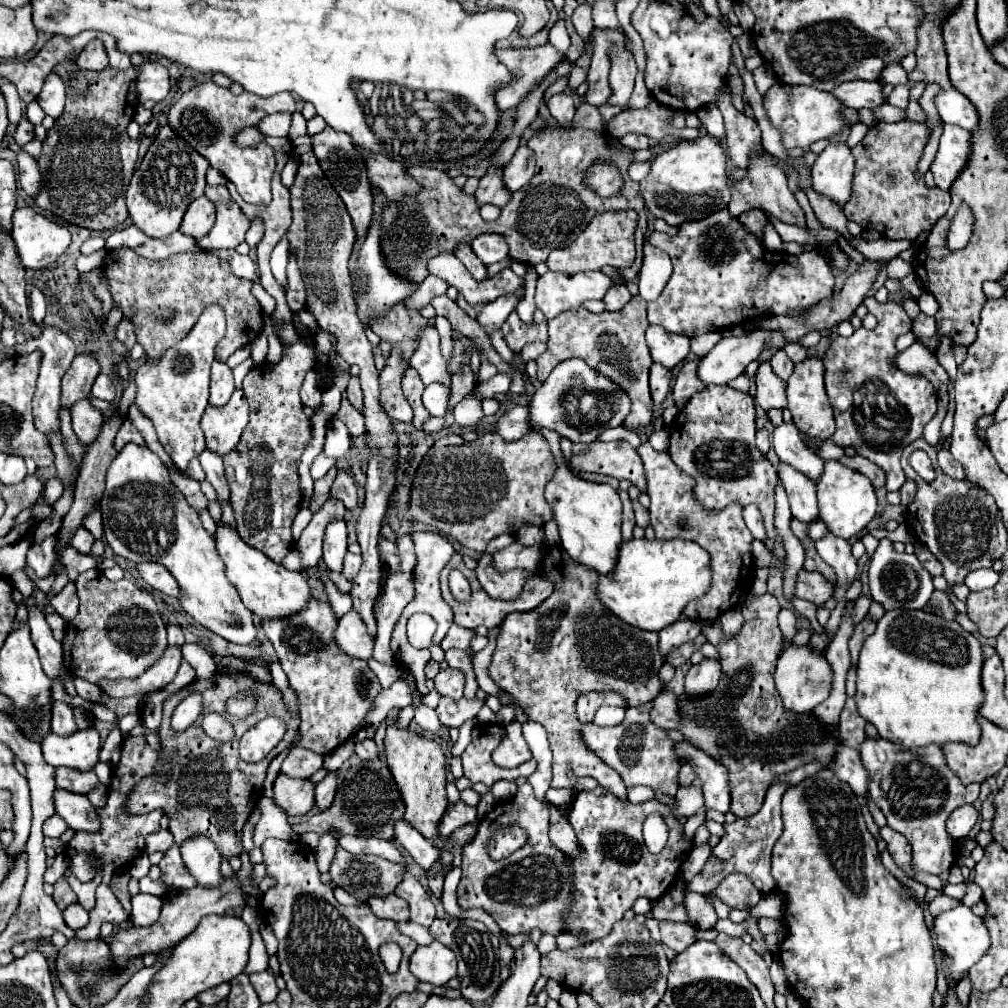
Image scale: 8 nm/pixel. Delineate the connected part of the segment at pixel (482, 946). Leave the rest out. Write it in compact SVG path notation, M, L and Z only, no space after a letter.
M436 919L430 925L430 933L436 941L448 945L458 959L458 979L460 995L472 1003L482 1003L496 995L502 981L498 975L498 937L488 931L480 921L462 921L462 919Z

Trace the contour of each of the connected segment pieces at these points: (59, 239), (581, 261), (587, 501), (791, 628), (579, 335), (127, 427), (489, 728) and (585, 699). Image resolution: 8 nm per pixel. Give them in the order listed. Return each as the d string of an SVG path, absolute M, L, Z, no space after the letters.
M32 207L16 209L12 221L12 239L26 269L44 269L52 265L70 245L70 231L36 213Z
M632 209L626 211L604 211L600 215L596 215L590 225L578 235L578 239L568 247L568 249L556 249L550 253L546 265L550 271L560 271L566 275L574 275L580 271L594 271L594 269L602 269L604 265L610 267L630 267L634 263L634 231L636 231L636 223L638 223L638 213Z
M537 427L534 430L546 436L558 467L554 479L546 485L546 499L554 509L554 521L558 523L560 529L560 545L574 561L578 561L586 569L592 569L600 575L612 575L622 545L622 531L620 531L622 501L618 497L618 491L612 489L610 485L578 479L574 473L566 469L566 461L560 447L560 435L545 428Z
M782 607L782 609L780 609L778 627L780 627L782 637L784 637L784 639L782 639L782 649L780 649L780 653L784 653L784 651L792 645L792 639L794 639L794 635L796 635L796 615L794 615L792 609L788 609L788 607Z
M636 295L630 299L630 303L616 311L616 313L590 313L584 307L576 307L576 309L568 309L564 313L560 313L560 317L554 317L552 321L548 321L548 347L546 351L536 359L538 365L538 381L546 381L550 371L564 359L570 357L580 357L584 359L592 369L604 373L606 377L610 377L612 381L616 381L616 385L620 385L628 397L632 397L632 413L628 417L628 421L624 423L624 427L628 429L638 429L638 427L646 427L650 423L650 415L652 415L652 397L650 397L650 389L648 389L648 371L652 365L652 357L650 357L650 349L646 345L644 339L644 331L648 327L648 319L646 319L646 301Z
M124 421L122 427L120 427L120 431L118 431L118 435L116 435L114 447L120 451L120 449L122 449L126 443L130 443L130 441L134 441L134 443L138 443L138 445L144 445L144 437L140 435L140 431L138 431L130 421Z
M478 723L472 729L472 741L466 747L466 751L462 753L462 765L464 765L464 777L470 779L472 783L482 781L484 785L492 785L500 779L508 779L514 781L518 777L530 777L536 769L536 761L530 759L526 763L522 763L520 767L514 769L502 769L498 765L494 765L492 761L492 751L500 745L502 737L504 737L504 727L502 725L486 725L486 723Z
M614 691L583 693L576 702L576 712L579 721L582 721L582 723L592 721L594 715L596 715L596 711L598 711L598 707L602 707L602 705L626 707L626 699L620 693L614 693Z

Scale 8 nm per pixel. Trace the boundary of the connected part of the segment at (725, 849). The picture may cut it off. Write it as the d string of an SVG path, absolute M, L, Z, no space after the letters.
M774 783L764 799L762 809L746 819L738 819L734 823L724 825L726 827L726 837L722 837L722 841L712 849L712 855L720 861L724 861L724 867L720 873L716 873L714 877L700 877L700 873L696 877L692 877L690 881L684 881L684 893L694 891L694 893L710 893L714 891L714 887L730 873L744 873L752 879L752 883L756 885L756 889L760 889L762 895L768 895L776 889L776 879L772 877L772 847L778 841L778 837L782 835L782 817L780 817L780 799L784 795L784 791L790 787L790 783Z

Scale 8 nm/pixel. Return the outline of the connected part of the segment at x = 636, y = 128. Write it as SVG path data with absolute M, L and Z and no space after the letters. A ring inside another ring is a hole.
M652 101L648 107L638 111L622 111L608 123L608 131L612 137L622 139L626 133L640 133L654 141L660 141L664 137L676 137L684 140L693 140L699 136L697 128L685 127L676 129L670 125L670 119L674 115L674 109L668 109L660 105L658 101Z

